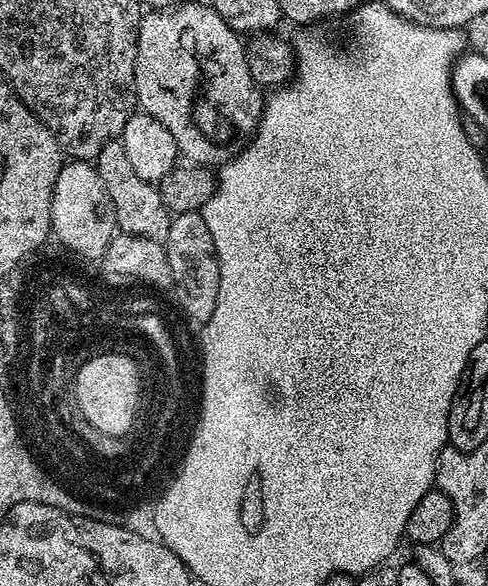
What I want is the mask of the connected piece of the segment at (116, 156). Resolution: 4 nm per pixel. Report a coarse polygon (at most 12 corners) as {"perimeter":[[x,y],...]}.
{"perimeter":[[120,141],[96,170],[118,231],[165,244],[172,212]]}

